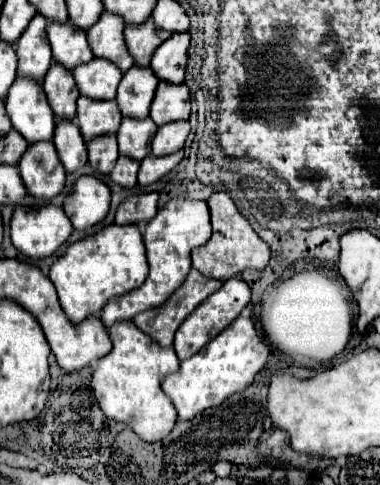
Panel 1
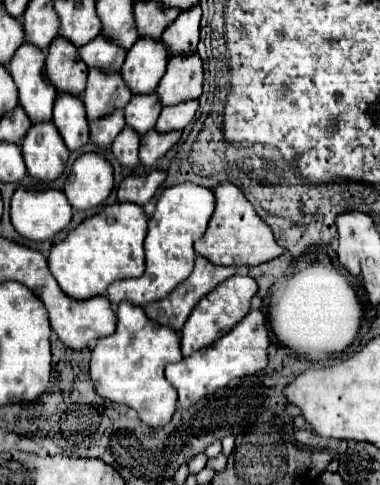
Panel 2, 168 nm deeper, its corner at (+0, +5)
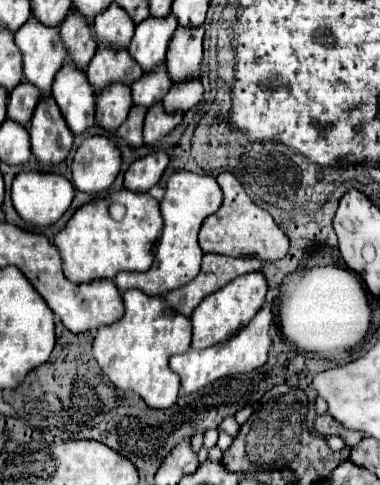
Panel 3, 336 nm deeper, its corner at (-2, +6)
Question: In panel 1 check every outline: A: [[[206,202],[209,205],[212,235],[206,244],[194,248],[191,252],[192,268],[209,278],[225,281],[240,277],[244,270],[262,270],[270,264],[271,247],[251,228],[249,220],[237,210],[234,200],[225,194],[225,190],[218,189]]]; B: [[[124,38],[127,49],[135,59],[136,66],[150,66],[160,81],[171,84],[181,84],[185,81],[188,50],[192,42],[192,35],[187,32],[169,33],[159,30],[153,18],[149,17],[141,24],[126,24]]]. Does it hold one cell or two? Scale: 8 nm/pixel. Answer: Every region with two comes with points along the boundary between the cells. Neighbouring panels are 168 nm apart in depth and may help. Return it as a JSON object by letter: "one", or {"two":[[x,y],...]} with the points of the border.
{"A":"one","B":{"two":[[172,33],[152,54],[149,62],[150,65]]}}

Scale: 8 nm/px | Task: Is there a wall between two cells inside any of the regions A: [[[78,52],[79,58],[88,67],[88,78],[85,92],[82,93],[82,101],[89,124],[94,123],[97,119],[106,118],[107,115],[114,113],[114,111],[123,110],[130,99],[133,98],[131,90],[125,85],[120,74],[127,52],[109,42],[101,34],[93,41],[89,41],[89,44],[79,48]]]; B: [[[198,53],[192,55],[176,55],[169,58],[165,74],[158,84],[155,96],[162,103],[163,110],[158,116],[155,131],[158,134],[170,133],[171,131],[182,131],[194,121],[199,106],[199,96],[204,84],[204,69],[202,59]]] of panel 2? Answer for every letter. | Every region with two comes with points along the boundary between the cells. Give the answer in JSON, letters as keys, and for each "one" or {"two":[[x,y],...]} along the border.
{"A":{"two":[[88,69],[96,68],[98,70],[119,73]]},"B":{"two":[[196,100],[190,99],[163,107]]}}

